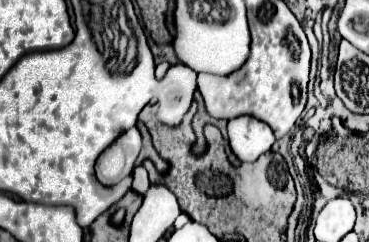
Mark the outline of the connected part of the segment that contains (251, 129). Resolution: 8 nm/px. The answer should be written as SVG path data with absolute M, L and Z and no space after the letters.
M239 116L229 120L227 130L229 146L241 162L255 162L261 154L269 152L275 142L273 130L253 116Z

